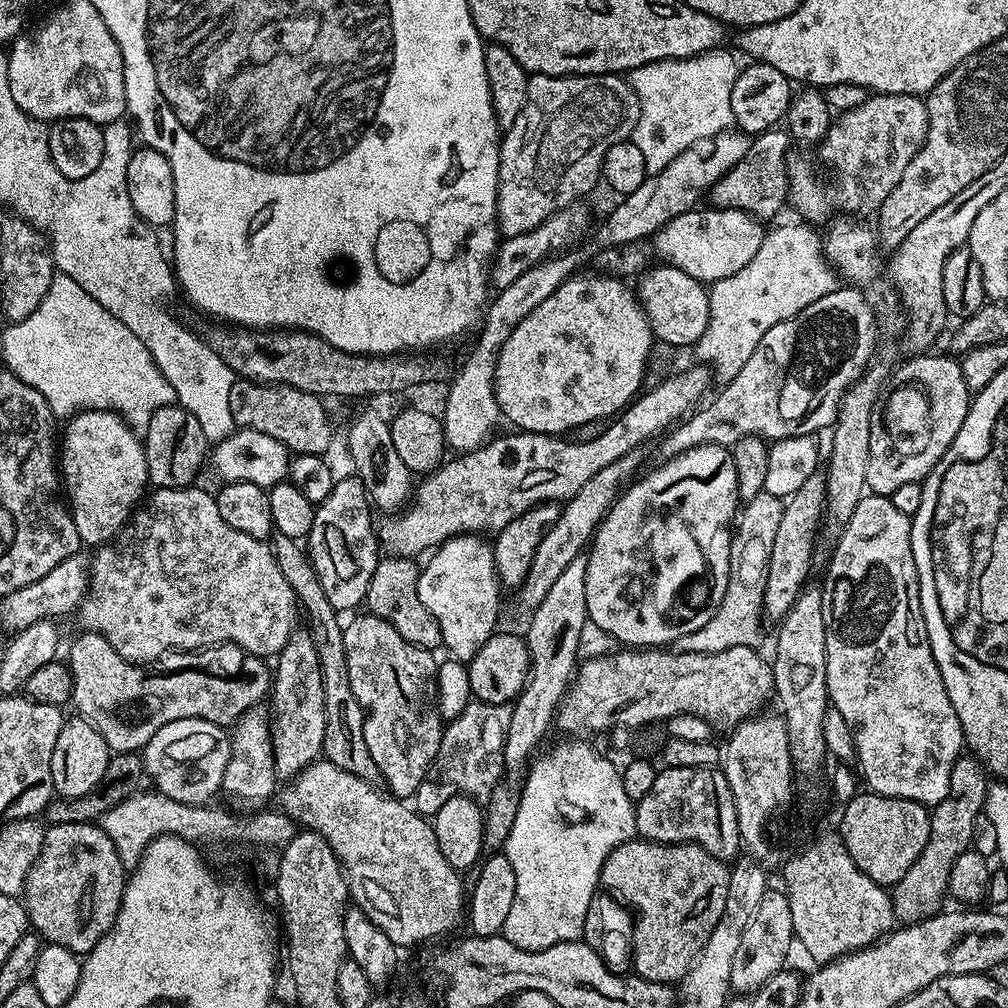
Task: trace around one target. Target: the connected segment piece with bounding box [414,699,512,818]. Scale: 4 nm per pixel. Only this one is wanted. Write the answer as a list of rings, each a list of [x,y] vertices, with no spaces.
[[[473,699],[462,714],[447,721],[444,739],[440,741],[440,753],[436,756],[436,769],[430,779],[420,783],[414,797],[414,807],[421,816],[431,817],[442,802],[457,794],[473,798],[487,797],[505,779],[504,743],[511,713],[511,703],[487,704]]]

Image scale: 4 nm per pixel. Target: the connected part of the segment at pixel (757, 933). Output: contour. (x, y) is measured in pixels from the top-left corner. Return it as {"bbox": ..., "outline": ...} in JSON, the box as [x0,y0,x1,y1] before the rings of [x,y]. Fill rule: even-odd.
{"bbox":[730,890,794,994],"outline":[[[768,890],[762,902],[758,902],[758,910],[752,915],[742,934],[738,954],[734,954],[734,970],[730,970],[731,991],[736,994],[747,994],[762,986],[775,972],[785,967],[787,960],[784,959],[788,956],[788,947],[791,944],[794,944],[794,937],[790,902],[783,891]]]}

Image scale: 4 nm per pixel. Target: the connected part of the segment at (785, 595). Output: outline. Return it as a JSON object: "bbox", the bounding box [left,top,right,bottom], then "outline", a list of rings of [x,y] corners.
{"bbox":[763,474,825,622],"outline":[[[817,474],[806,478],[806,482],[802,482],[798,491],[785,503],[784,513],[778,522],[774,547],[770,552],[770,566],[764,591],[763,615],[767,619],[769,616],[773,622],[783,620],[806,586],[804,579],[807,578],[812,564],[812,538],[816,534],[816,527],[821,527],[825,501],[824,478],[823,475]]]}

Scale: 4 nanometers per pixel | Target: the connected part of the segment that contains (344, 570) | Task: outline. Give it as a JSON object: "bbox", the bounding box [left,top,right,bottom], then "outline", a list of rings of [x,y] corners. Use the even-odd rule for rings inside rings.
{"bbox":[306,474,382,610],"outline":[[[355,474],[344,476],[341,480],[339,477],[327,498],[315,505],[315,510],[314,526],[310,526],[310,534],[306,538],[306,551],[318,582],[322,582],[326,598],[330,598],[330,606],[337,610],[356,608],[359,604],[361,607],[368,594],[370,578],[374,578],[374,570],[382,559],[374,520],[372,524],[374,508],[368,491]]]}

